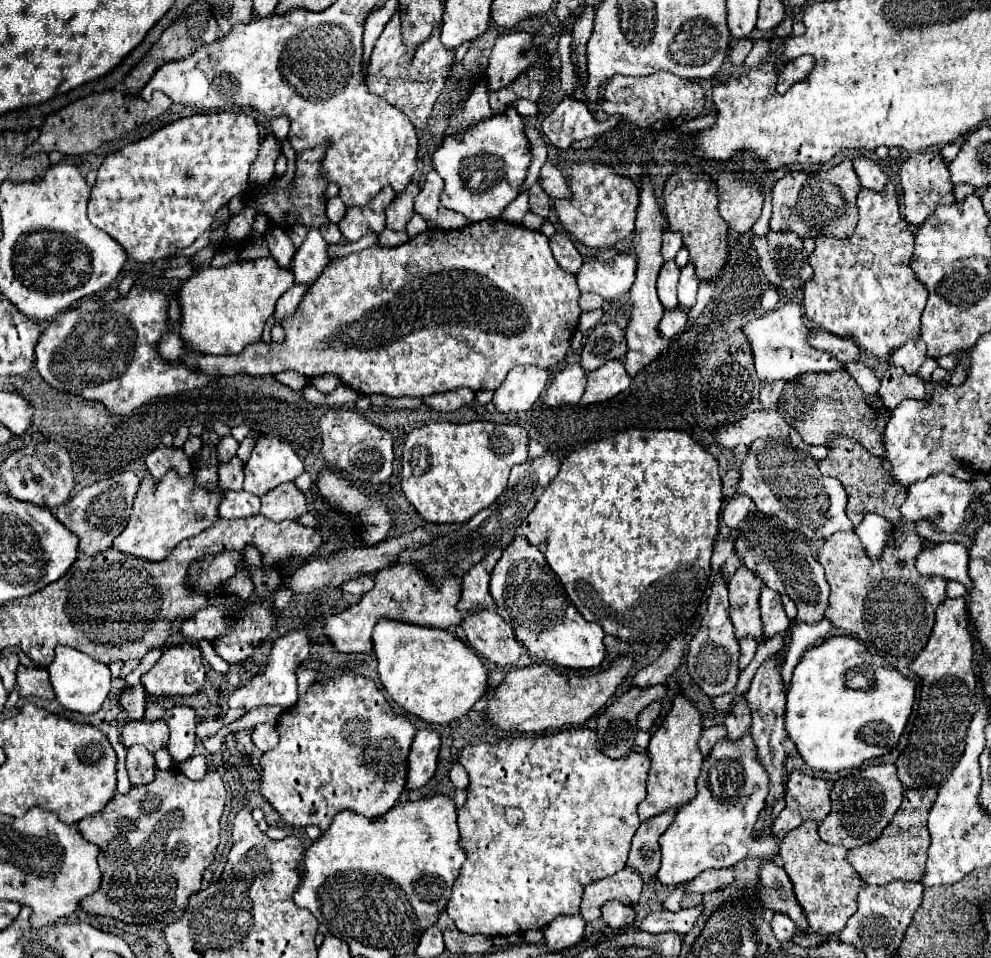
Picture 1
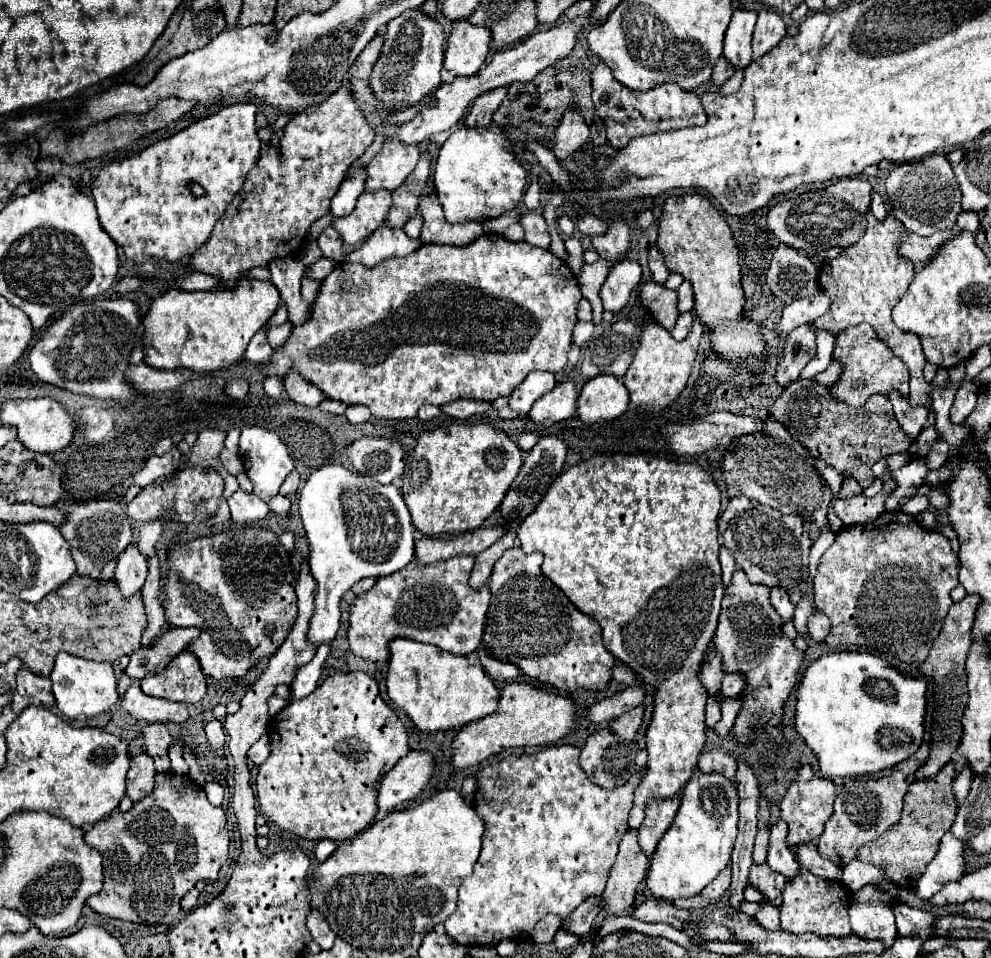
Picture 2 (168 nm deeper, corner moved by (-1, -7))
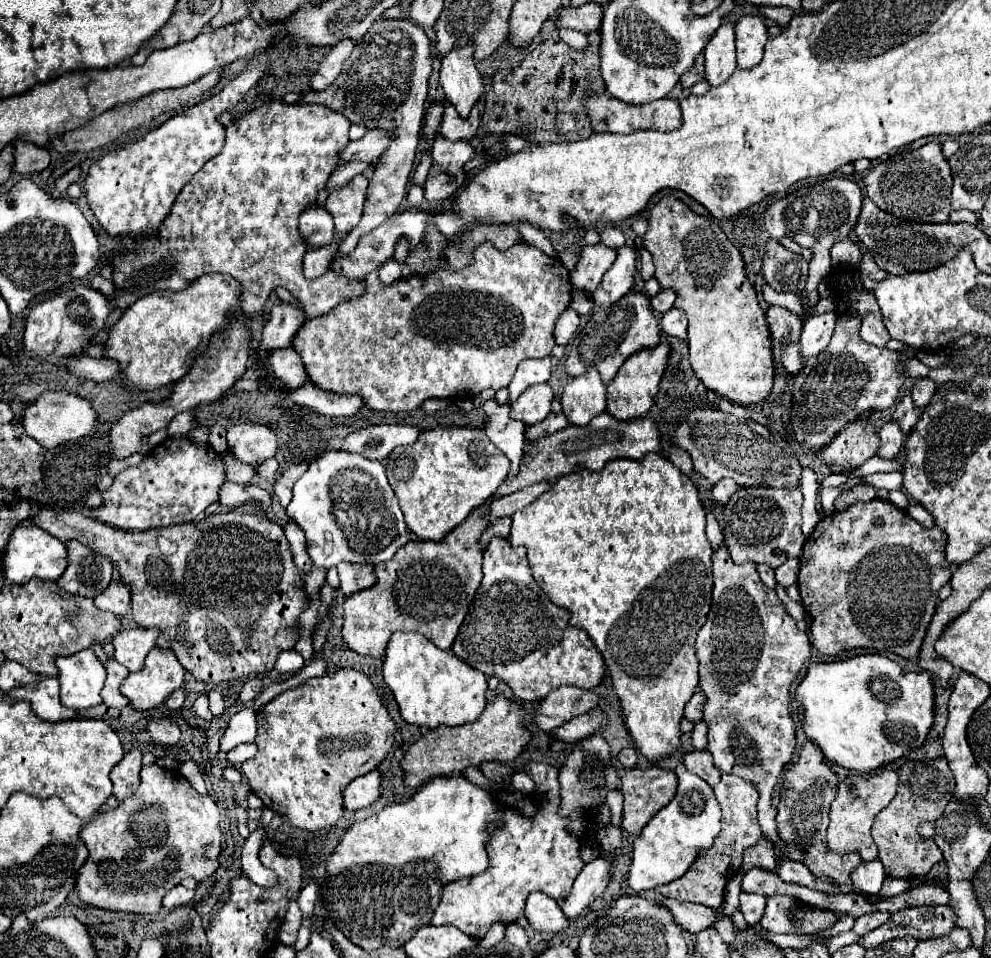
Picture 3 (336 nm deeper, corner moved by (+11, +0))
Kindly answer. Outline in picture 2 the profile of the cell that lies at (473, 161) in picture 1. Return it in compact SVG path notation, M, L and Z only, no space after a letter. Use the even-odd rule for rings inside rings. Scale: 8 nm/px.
M458 128L440 148L434 170L434 188L450 224L486 220L516 208L524 198L526 172L522 164L516 162L504 132L490 128Z

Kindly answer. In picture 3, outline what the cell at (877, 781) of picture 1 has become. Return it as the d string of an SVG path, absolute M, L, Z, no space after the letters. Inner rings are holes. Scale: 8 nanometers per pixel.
M834 769L834 773L838 775L838 793L836 793L836 799L830 803L830 825L826 831L826 847L830 849L830 853L858 853L864 861L872 861L876 859L878 851L870 837L870 827L872 827L874 817L894 799L896 789L898 789L898 773L892 769L882 769L876 773L868 773L868 775L860 775L854 771L840 775L838 769Z

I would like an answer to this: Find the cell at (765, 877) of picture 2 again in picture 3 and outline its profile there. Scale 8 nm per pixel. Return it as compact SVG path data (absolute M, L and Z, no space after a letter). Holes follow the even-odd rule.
M764 837L758 841L758 845L746 849L744 859L742 859L742 871L750 871L750 869L764 869L764 871L776 871L778 863L776 863L776 849L774 845L770 845Z

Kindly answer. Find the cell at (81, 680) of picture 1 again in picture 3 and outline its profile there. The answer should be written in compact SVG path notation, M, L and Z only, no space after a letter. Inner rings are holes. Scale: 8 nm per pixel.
M84 649L68 657L56 657L58 681L60 681L60 701L64 707L74 711L84 711L88 707L100 705L100 691L104 687L106 669L96 657L94 649Z

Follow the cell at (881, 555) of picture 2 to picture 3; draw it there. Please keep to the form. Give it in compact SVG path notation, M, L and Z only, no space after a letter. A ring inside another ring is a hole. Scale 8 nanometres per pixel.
M872 499L868 503L854 503L846 511L836 511L836 513L824 517L816 525L812 535L806 539L806 545L804 545L802 555L800 555L800 575L798 575L798 589L800 589L802 605L804 605L806 613L814 619L812 621L812 645L824 655L836 655L836 653L840 653L844 649L864 647L864 649L896 653L896 655L906 657L906 659L916 657L918 651L920 651L920 643L924 639L926 627L928 627L928 623L930 623L930 619L932 619L932 615L936 611L936 605L940 603L938 591L952 577L950 565L946 561L946 555L944 555L944 547L946 547L946 533L942 529L938 529L938 527L926 529L926 527L918 525L906 511L902 511L902 509L898 509L892 503L882 501L882 499Z

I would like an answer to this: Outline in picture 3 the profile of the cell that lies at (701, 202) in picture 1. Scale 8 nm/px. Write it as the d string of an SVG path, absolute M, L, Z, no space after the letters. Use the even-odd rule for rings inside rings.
M664 195L652 209L648 217L648 231L644 235L644 247L652 253L656 273L662 289L676 291L674 307L686 311L688 315L688 347L690 347L690 365L702 383L714 393L728 397L730 401L748 405L760 403L768 397L774 377L772 361L772 341L770 329L766 325L764 311L758 307L756 291L748 283L744 271L744 259L740 251L728 241L724 231L716 221L706 219L694 213L684 201L674 195Z

